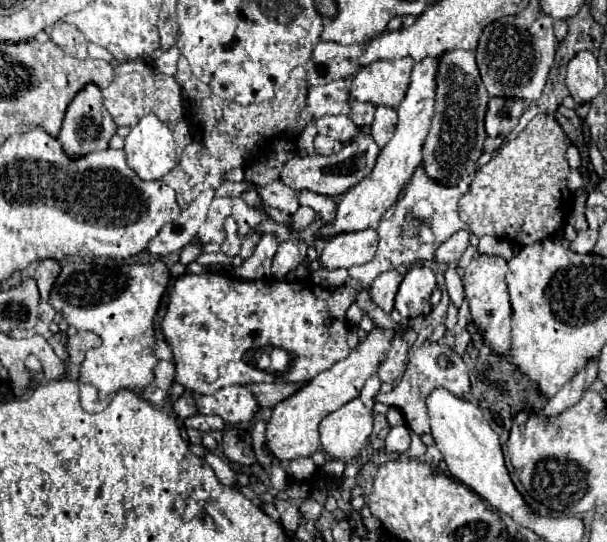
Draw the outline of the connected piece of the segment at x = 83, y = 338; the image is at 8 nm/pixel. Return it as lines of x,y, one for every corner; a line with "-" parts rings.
76,332
74,336
68,338
66,342
66,350
68,350
68,356
70,356
70,362
80,366
82,360
84,360
84,354
90,350
90,348
96,348
100,344
100,338
94,334
94,332

